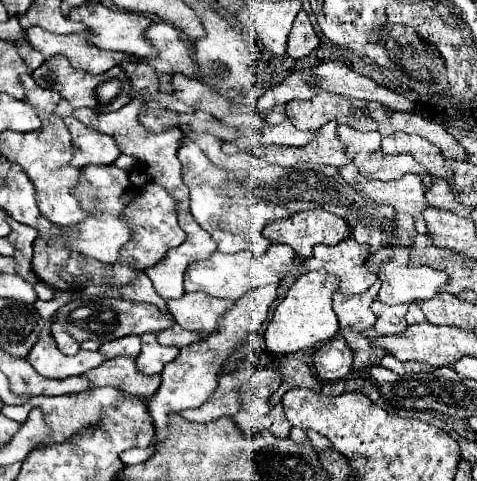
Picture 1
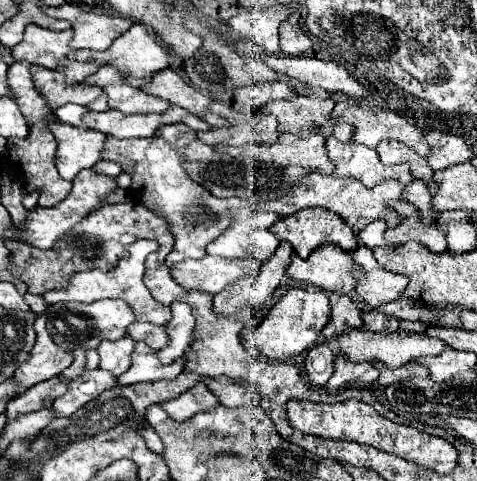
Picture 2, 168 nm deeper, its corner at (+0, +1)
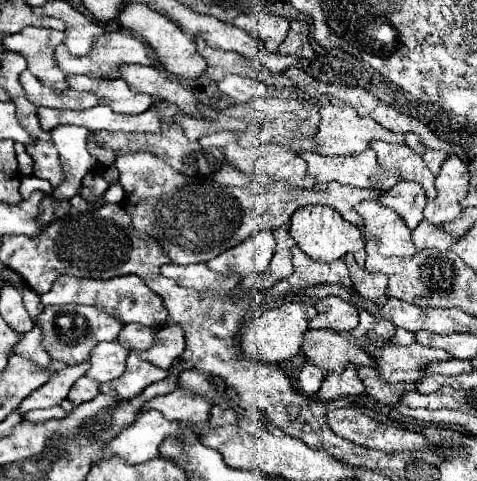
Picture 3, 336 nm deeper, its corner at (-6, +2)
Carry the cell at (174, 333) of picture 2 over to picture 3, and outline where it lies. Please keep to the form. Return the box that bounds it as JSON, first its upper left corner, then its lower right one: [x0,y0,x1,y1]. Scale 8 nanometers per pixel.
[142,325,186,369]

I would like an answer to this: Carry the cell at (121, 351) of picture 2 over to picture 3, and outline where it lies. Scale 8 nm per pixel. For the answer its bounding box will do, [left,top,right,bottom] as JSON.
[86,341,128,383]

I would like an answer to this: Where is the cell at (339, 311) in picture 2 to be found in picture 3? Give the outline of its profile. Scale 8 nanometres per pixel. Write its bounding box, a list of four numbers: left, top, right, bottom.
[310,297,358,331]

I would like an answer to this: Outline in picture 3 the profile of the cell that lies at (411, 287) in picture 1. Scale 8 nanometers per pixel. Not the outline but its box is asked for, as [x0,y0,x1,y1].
[344,255,388,305]

